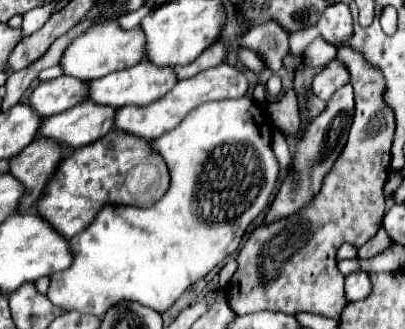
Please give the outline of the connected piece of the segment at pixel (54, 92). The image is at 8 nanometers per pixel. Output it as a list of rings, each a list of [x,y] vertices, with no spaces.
[[[64,74],[56,80],[40,82],[30,96],[30,106],[40,116],[48,118],[84,102],[84,90],[88,90],[88,82],[80,82],[80,78]]]

